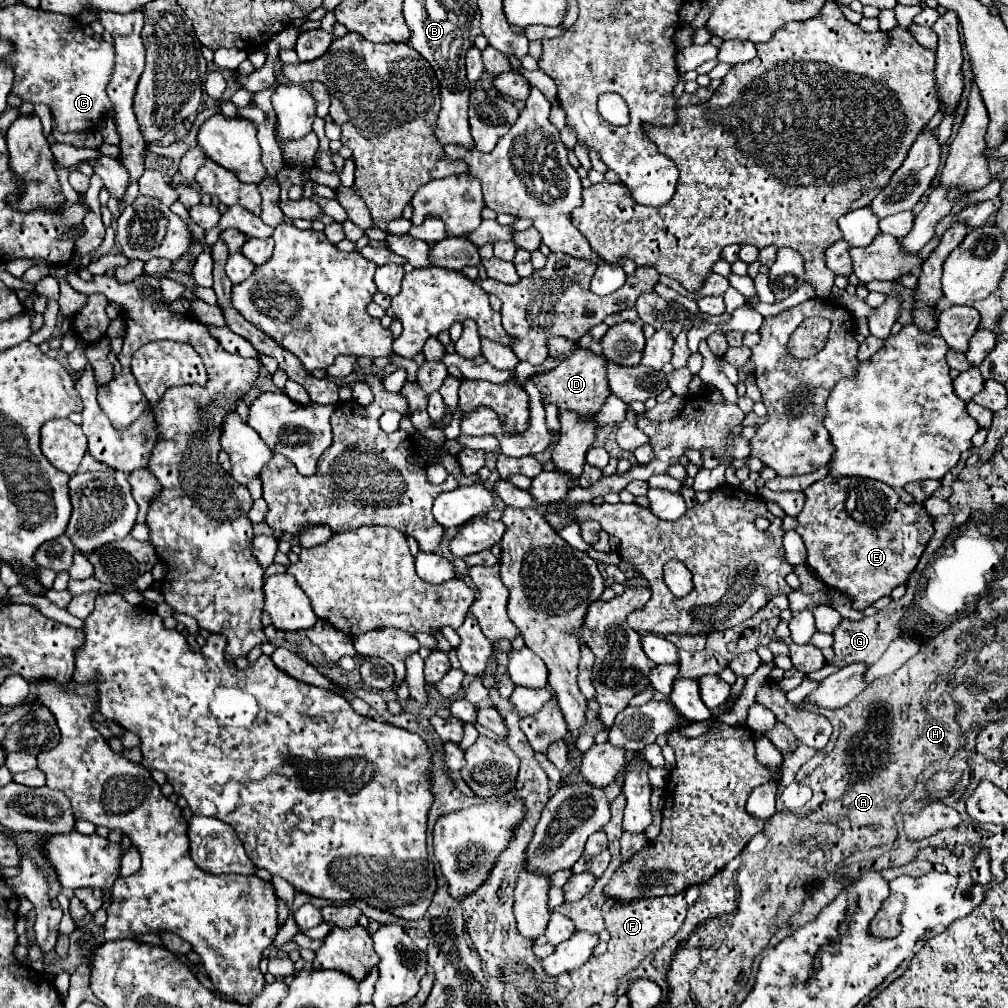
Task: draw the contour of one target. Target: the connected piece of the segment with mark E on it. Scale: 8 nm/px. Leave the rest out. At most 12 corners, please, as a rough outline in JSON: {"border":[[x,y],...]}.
{"border":[[860,476],[804,490],[808,566],[856,610],[904,584],[934,528]]}

